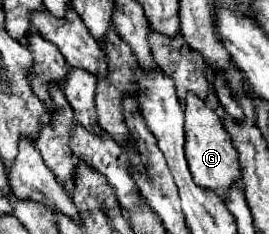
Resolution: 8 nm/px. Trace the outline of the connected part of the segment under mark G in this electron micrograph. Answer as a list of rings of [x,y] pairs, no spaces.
[[[193,93],[187,95],[187,105],[185,105],[185,137],[187,137],[185,157],[189,161],[193,181],[199,187],[213,191],[217,197],[221,197],[221,201],[227,201],[227,193],[229,193],[231,185],[241,183],[241,179],[243,179],[243,173],[239,167],[239,157],[237,157],[231,137],[225,131],[221,119],[217,117],[215,109]]]

